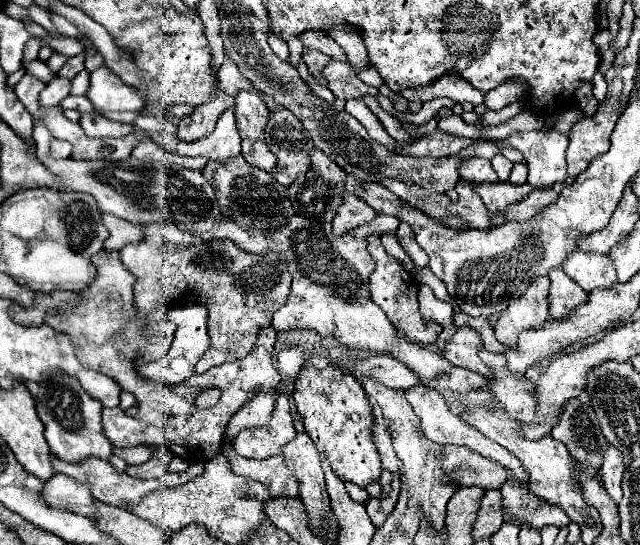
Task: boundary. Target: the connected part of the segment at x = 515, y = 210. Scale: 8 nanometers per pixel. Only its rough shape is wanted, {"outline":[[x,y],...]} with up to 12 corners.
{"outline":[[532,190],[524,200],[508,206],[508,222],[524,222],[556,202],[554,190]]}

